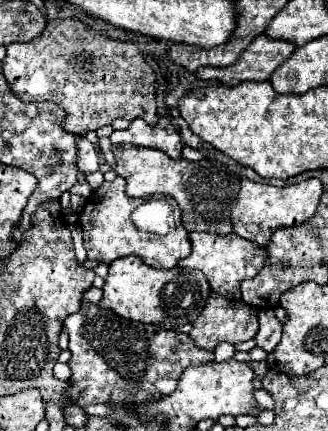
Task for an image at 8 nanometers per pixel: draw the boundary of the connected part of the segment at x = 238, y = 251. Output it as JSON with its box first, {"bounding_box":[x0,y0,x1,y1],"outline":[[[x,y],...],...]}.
{"bounding_box":[179,233,265,301],"outline":[[[189,233],[191,241],[191,255],[179,261],[179,267],[191,267],[203,271],[207,277],[211,289],[231,301],[241,299],[239,283],[243,279],[255,277],[259,269],[265,265],[265,249],[255,245],[253,241],[247,241],[243,237],[237,237],[235,233],[229,235],[211,235],[211,233]]]}

